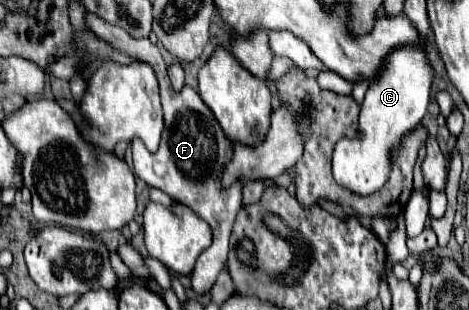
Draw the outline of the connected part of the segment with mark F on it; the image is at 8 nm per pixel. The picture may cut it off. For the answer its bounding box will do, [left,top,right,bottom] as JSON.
[103,27,243,293]

